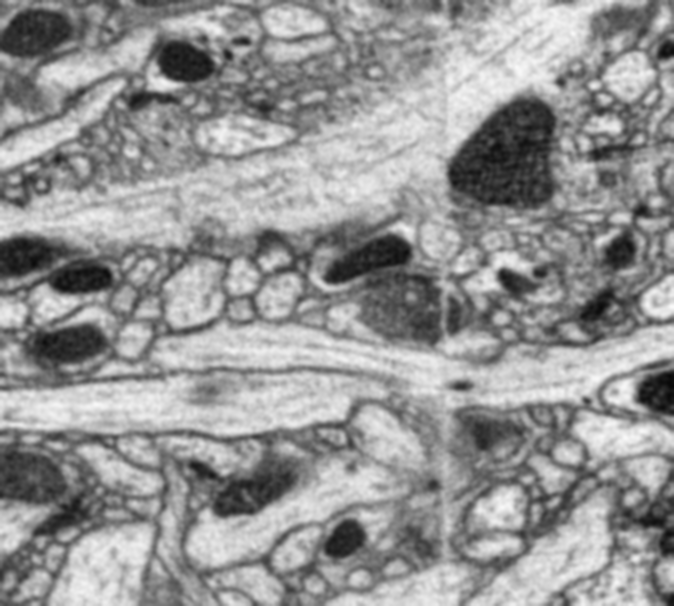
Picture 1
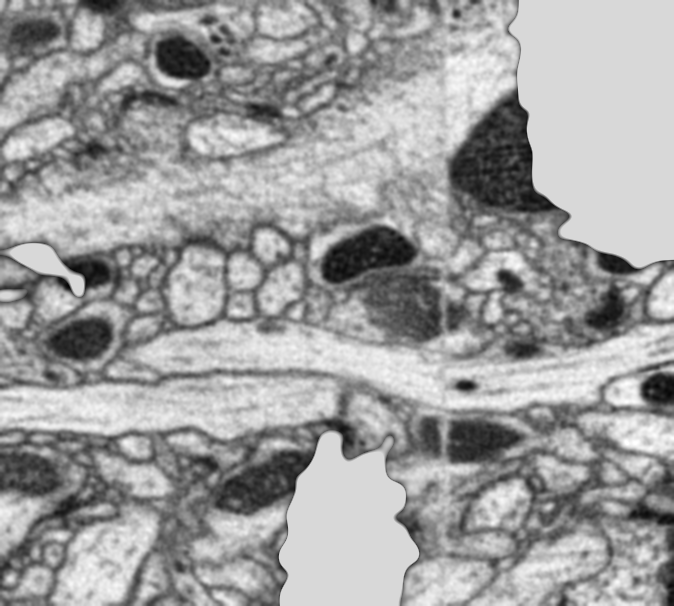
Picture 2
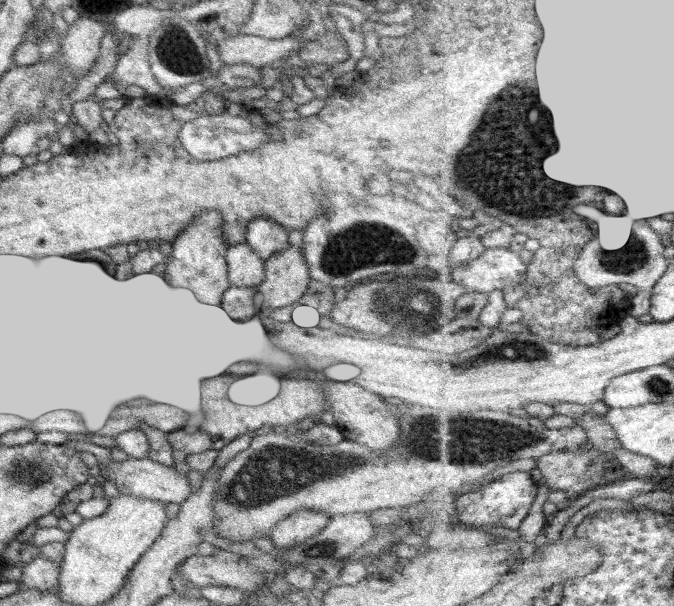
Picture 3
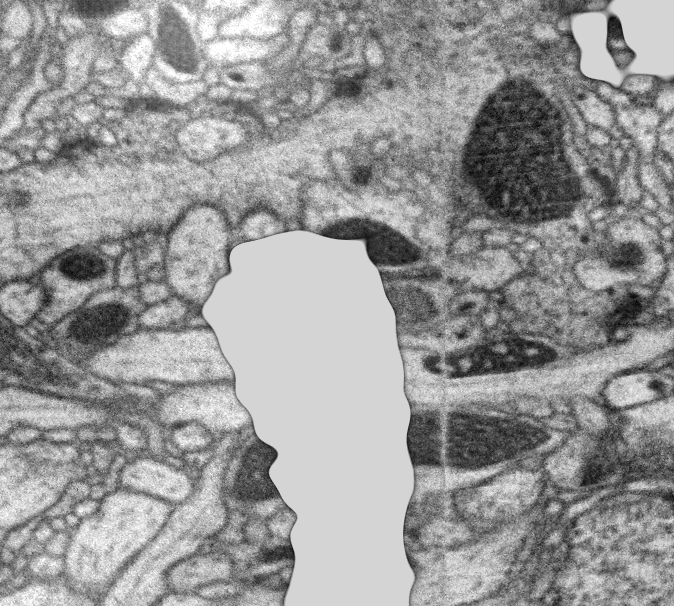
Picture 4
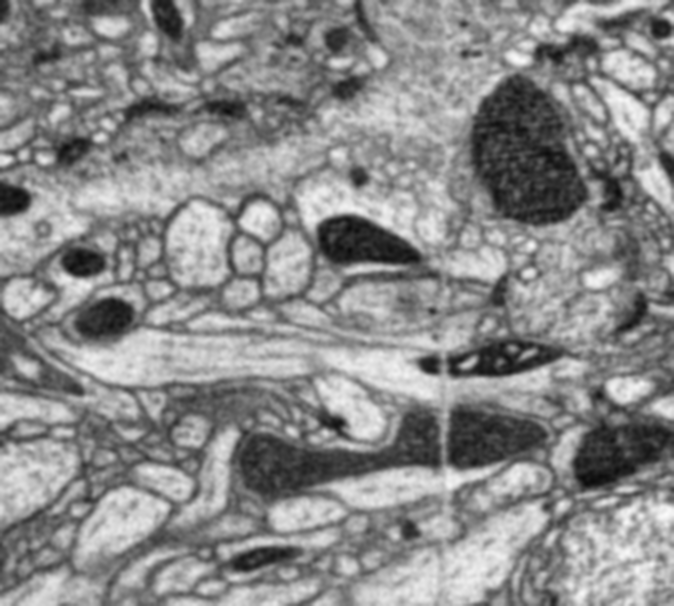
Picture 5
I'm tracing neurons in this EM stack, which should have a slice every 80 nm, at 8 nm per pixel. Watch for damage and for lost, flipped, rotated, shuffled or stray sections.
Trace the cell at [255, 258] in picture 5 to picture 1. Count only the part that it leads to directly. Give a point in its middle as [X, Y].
[242, 278]

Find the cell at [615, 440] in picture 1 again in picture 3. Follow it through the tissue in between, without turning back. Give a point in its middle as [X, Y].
[663, 431]

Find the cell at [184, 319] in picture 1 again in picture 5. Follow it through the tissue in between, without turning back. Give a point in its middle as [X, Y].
[196, 240]

